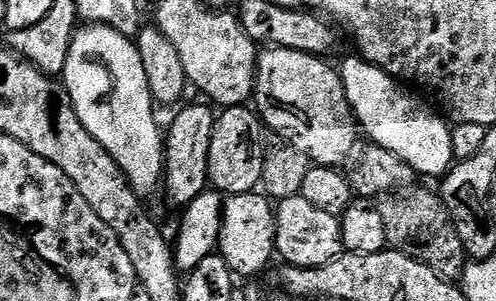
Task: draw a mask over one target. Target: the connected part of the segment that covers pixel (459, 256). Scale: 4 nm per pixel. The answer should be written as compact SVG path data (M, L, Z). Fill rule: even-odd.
M411 185L406 191L390 192L378 202L389 247L427 264L444 279L458 280L467 262L465 247L440 196L417 186Z

